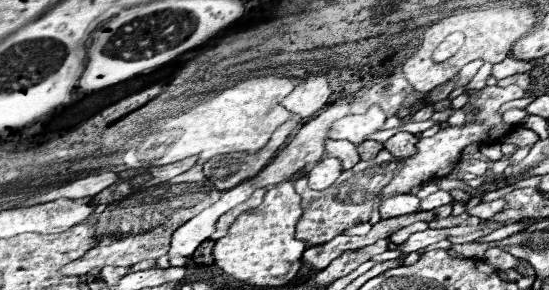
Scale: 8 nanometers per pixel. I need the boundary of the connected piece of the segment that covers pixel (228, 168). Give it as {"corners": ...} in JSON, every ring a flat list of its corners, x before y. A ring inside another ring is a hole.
{"corners":[[292,116,288,122,278,128,266,148,248,154,248,152,230,152,230,154,220,154,210,158,204,164,204,176,218,188,218,190,230,190,238,186,240,182,256,176,280,150,280,146,292,136,292,132,302,124,300,116]]}

